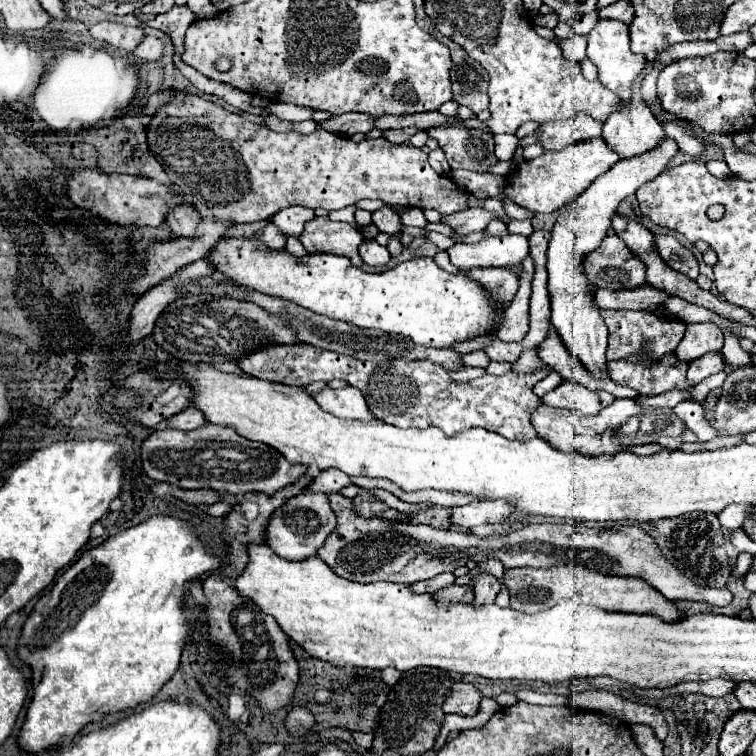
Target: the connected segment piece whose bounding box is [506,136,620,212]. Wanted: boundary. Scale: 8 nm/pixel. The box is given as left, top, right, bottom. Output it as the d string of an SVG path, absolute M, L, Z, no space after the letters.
M602 136L574 142L558 152L544 152L530 162L526 160L520 168L516 168L516 172L508 174L506 194L518 206L532 212L554 212L560 206L576 200L592 184L592 180L596 180L602 172L608 172L608 168L612 168L618 160L618 152L608 148Z

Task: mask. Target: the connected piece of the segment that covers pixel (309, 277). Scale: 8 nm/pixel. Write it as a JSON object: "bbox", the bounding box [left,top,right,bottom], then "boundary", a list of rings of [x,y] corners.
{"bbox":[210,238,504,348],"boundary":[[[248,238],[222,240],[210,250],[210,258],[224,276],[238,286],[262,294],[286,298],[316,314],[374,328],[390,334],[408,336],[414,344],[430,348],[452,348],[456,342],[468,342],[504,324],[502,302],[496,300],[478,280],[464,272],[450,274],[436,266],[432,258],[414,258],[386,272],[366,274],[350,266],[350,260],[334,254],[308,254],[300,262],[286,250],[270,252]]]}

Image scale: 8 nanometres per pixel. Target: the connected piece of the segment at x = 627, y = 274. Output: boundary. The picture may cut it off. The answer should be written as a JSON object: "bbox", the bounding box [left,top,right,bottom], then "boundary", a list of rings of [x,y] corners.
{"bbox":[584,236,646,290],"boundary":[[[606,236],[594,252],[584,260],[588,280],[598,288],[630,290],[646,284],[646,268],[642,260],[636,260],[634,252],[626,248],[624,240]]]}

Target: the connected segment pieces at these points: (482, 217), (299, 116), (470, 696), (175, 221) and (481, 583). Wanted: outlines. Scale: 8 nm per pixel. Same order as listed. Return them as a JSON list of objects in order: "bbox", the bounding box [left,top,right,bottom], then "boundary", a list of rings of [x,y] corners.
[{"bbox":[442,208,500,234],"boundary":[[[468,208],[458,214],[442,218],[442,222],[452,226],[456,230],[456,234],[470,234],[470,232],[486,230],[488,222],[492,222],[492,220],[500,220],[500,218],[484,208]]]},{"bbox":[266,102,314,122],"boundary":[[[272,102],[272,104],[266,108],[266,112],[268,112],[268,114],[274,114],[274,116],[278,116],[278,118],[284,118],[284,120],[292,120],[292,122],[312,118],[312,114],[314,114],[312,108],[298,106],[298,104],[284,104],[284,102]]]},{"bbox":[442,682,482,716],"boundary":[[[456,682],[452,686],[452,694],[446,698],[442,710],[446,714],[462,714],[462,716],[474,716],[480,708],[482,692],[474,684]]]},{"bbox":[166,206,202,238],"boundary":[[[180,206],[176,210],[172,210],[166,218],[168,226],[172,228],[172,234],[176,238],[192,238],[196,234],[198,224],[202,222],[200,214],[196,208],[188,208],[188,206]]]},{"bbox":[472,572,500,606],"boundary":[[[478,572],[474,574],[472,582],[474,582],[474,602],[472,604],[474,606],[494,604],[496,594],[500,592],[500,580],[488,572]]]}]

